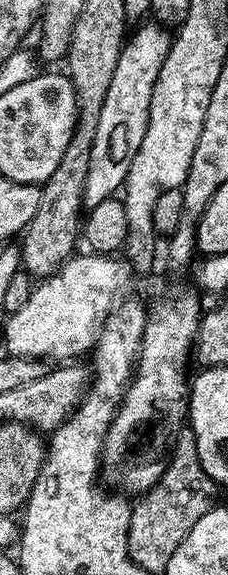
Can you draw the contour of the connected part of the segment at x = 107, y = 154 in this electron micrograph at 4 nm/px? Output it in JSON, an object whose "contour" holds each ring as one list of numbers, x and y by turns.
{"contour":[[150,24,141,26,123,42,123,50,117,59,117,71,113,71,105,104,101,106,93,151,89,154,89,173,85,175,83,191,84,210,97,207,97,203,116,196,122,190,129,175,129,163,133,163,133,155,137,155,141,139,145,139,153,87,157,83,157,75,161,75,161,63,165,63,165,55,169,55,172,39,172,34,162,24]]}

